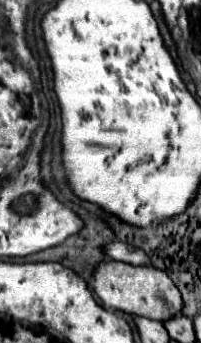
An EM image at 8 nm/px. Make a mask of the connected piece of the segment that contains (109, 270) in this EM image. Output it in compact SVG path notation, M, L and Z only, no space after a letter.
M101 261L95 271L95 295L99 297L103 307L141 315L155 321L167 321L181 313L183 301L181 293L175 287L175 283L163 273L161 269L155 269L153 265L129 265L121 261Z

